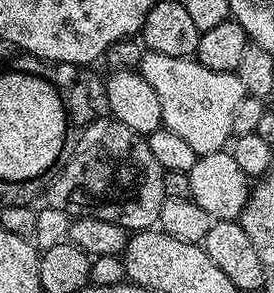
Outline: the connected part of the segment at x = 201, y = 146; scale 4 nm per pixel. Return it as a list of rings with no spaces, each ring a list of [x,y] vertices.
[[[155,51],[143,54],[140,70],[144,81],[148,81],[148,85],[156,89],[156,97],[160,97],[162,126],[172,129],[196,154],[216,153],[231,142],[236,105],[247,96],[235,72],[213,71],[200,65],[197,58],[168,57]]]

